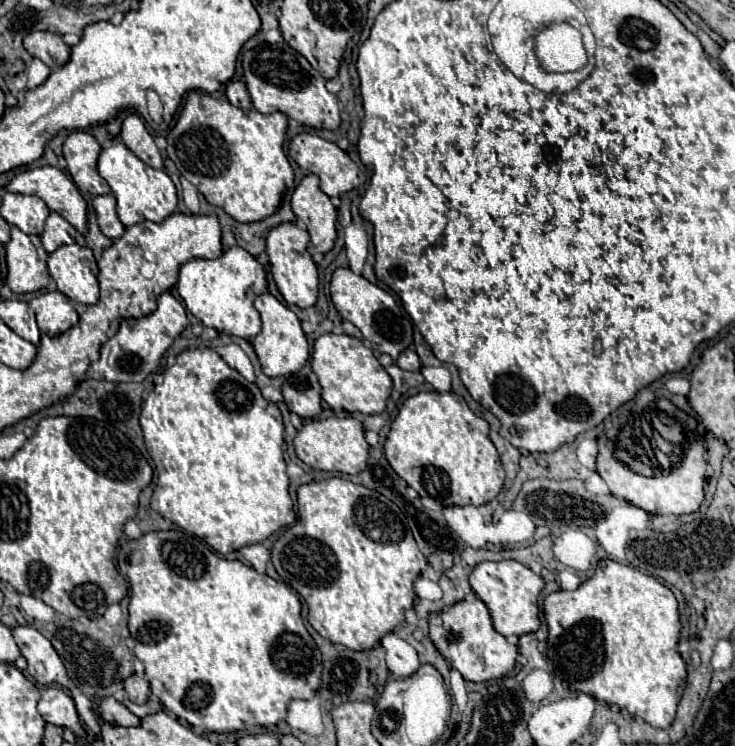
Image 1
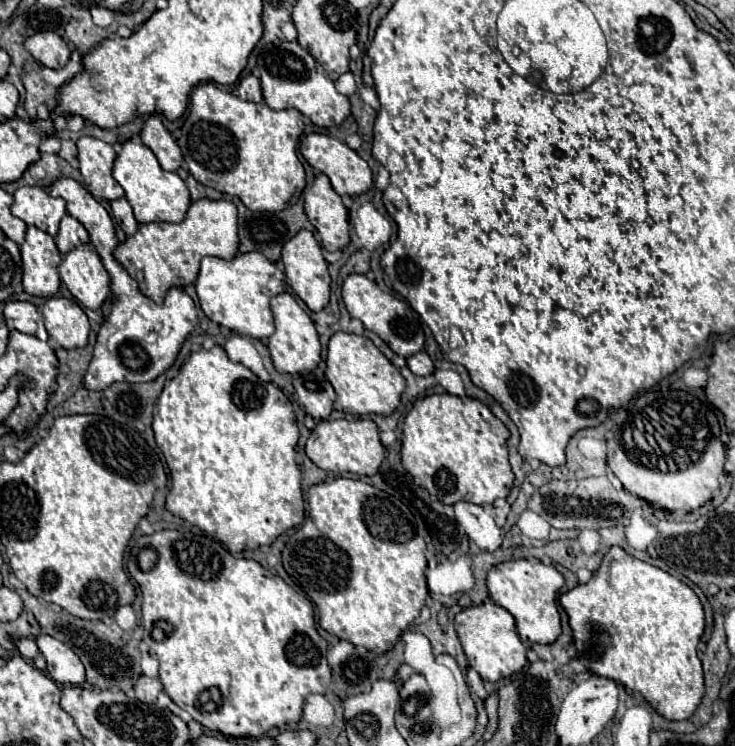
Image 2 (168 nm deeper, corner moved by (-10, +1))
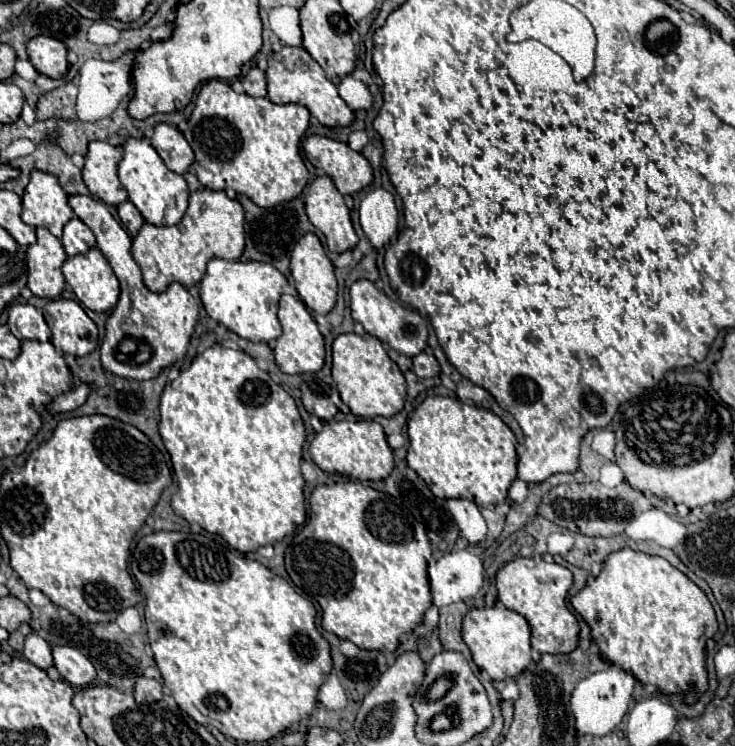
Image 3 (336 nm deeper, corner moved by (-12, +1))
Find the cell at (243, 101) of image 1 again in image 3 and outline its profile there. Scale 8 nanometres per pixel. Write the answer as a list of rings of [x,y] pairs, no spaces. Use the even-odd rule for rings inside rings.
[[[252,67],[244,77],[242,77],[242,85],[244,85],[244,91],[252,97],[264,97],[268,91],[266,91],[266,75],[264,71],[260,71],[258,67]]]

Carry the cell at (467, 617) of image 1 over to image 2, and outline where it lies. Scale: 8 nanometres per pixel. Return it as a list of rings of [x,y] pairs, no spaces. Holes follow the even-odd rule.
[[[486,599],[482,605],[462,609],[454,617],[454,627],[462,649],[468,657],[468,665],[478,671],[482,681],[500,681],[518,673],[526,665],[526,645],[520,641],[514,625],[514,617],[500,605]]]

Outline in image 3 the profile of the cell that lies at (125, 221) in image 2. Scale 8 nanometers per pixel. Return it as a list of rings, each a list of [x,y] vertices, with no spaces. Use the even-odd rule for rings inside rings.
[[[124,201],[118,205],[118,217],[124,223],[124,227],[128,229],[130,237],[136,237],[140,227],[144,225],[144,217],[140,215],[140,211],[130,201]]]

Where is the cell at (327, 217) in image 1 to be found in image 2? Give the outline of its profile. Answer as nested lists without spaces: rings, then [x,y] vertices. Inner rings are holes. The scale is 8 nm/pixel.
[[[320,173],[311,183],[306,185],[303,197],[306,217],[316,227],[316,231],[320,235],[322,247],[328,249],[328,251],[340,251],[340,249],[344,249],[350,243],[350,235],[348,235],[348,231],[350,231],[348,211],[346,211],[342,199],[340,199],[340,195],[332,189],[330,179]]]

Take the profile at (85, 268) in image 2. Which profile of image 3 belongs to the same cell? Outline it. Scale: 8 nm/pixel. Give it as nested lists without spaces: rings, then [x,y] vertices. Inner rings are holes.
[[[94,247],[86,253],[68,257],[62,265],[62,273],[84,307],[104,311],[116,307],[120,285],[100,249]]]

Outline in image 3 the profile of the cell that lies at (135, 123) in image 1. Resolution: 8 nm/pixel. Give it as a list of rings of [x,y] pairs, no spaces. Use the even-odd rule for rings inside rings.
[[[168,123],[156,125],[154,137],[150,139],[150,143],[158,151],[166,167],[178,175],[184,175],[194,161],[192,147],[184,139],[182,131],[174,125],[168,125]]]

